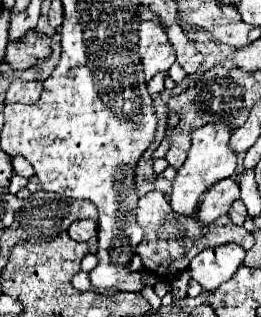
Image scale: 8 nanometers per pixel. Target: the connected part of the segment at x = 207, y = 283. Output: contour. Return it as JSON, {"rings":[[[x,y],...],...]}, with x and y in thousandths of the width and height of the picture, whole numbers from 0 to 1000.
{"rings":[[[847,770],[762,795],[724,833],[724,871],[755,883],[785,915],[816,921],[839,896],[870,890],[939,814],[939,789],[916,770]]]}

